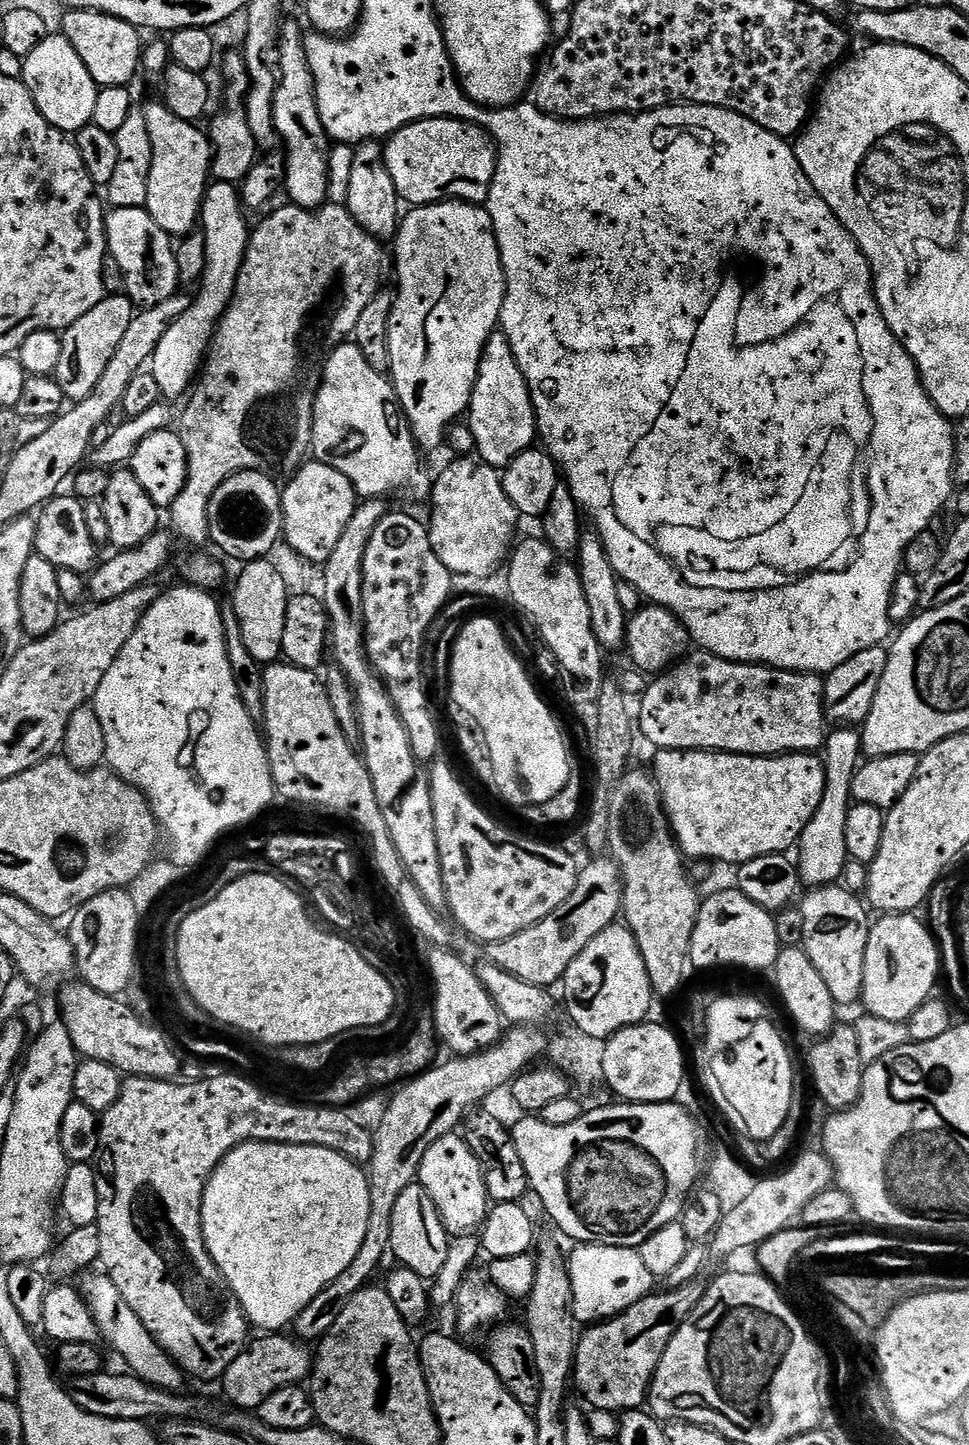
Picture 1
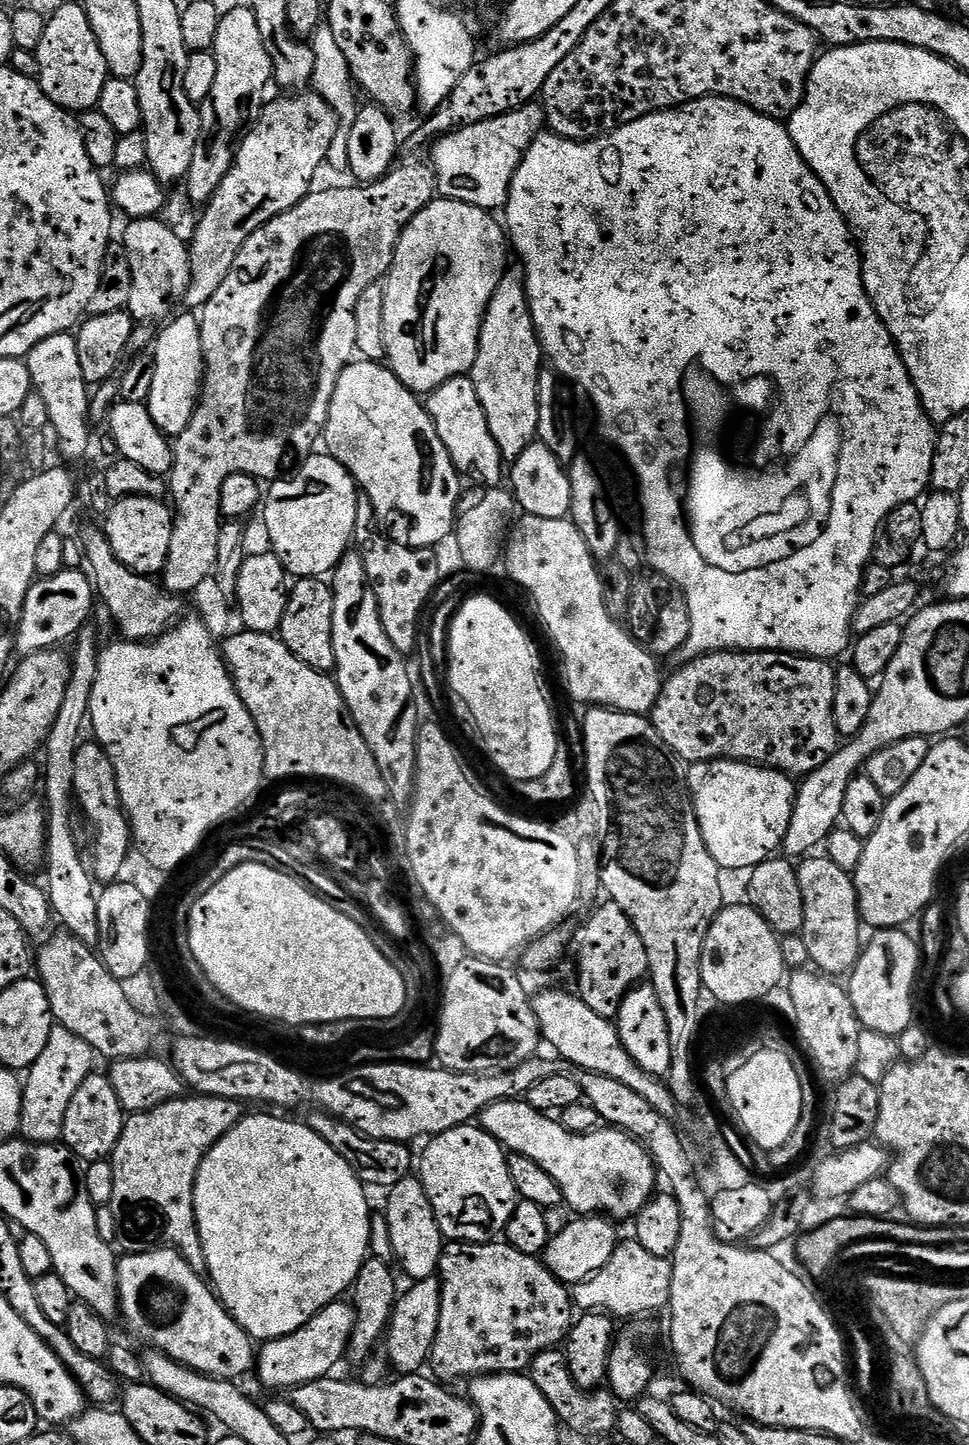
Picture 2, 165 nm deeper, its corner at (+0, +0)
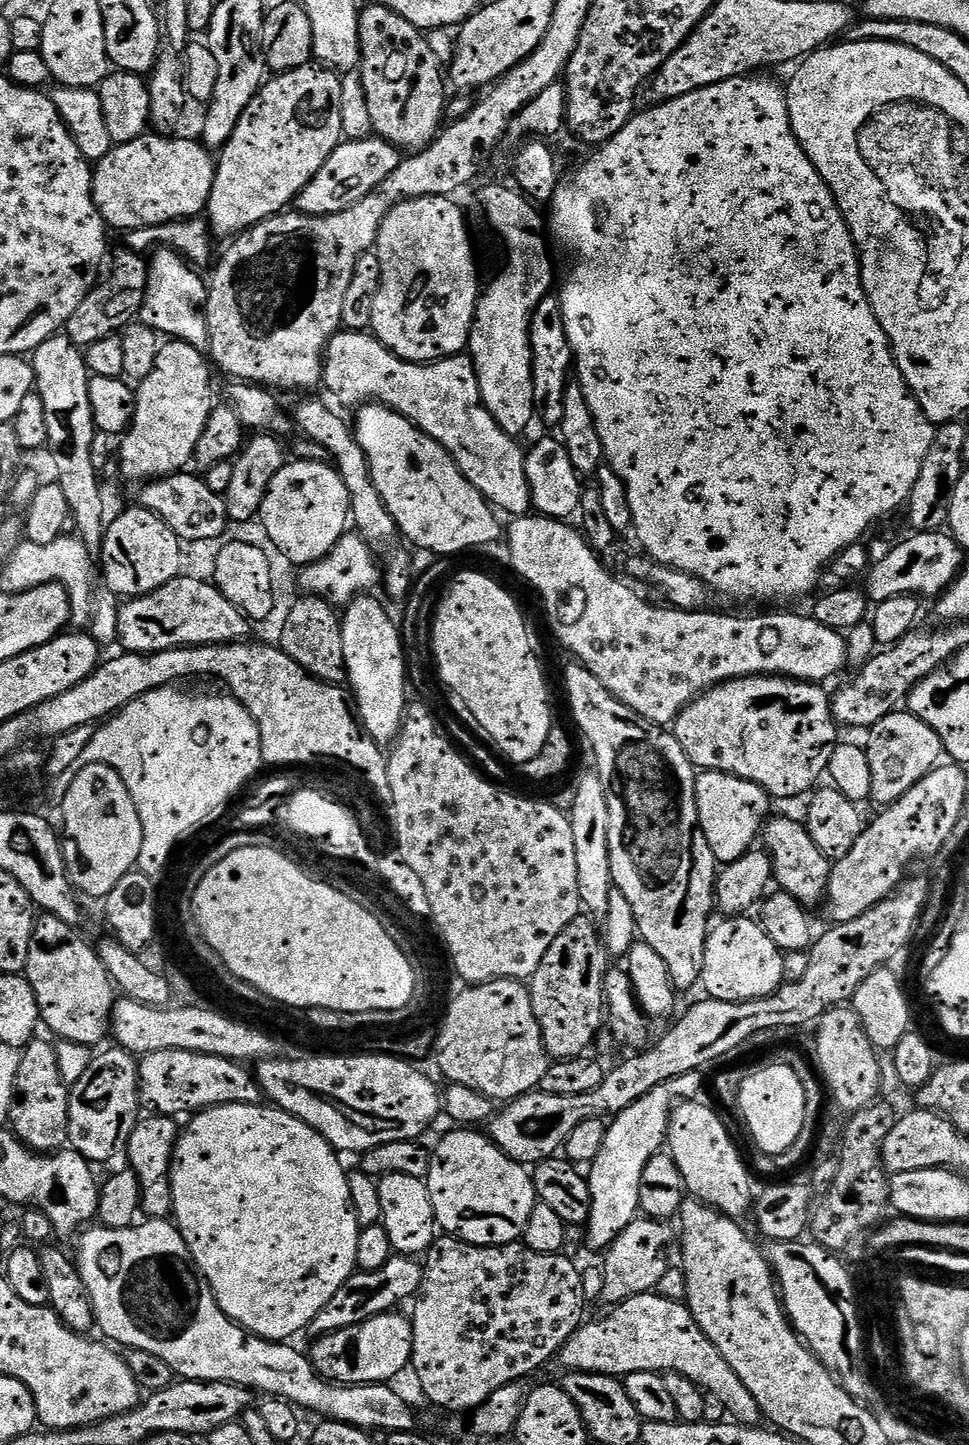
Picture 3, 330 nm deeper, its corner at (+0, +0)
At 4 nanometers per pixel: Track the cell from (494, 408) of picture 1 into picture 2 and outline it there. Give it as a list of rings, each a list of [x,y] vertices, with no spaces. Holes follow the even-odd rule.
[[[505,282],[490,298],[484,321],[480,327],[478,358],[474,358],[471,370],[474,390],[478,390],[478,402],[486,414],[486,426],[498,442],[498,450],[505,461],[511,462],[537,439],[539,424],[539,380],[542,349],[540,337],[532,321],[528,305],[528,289],[523,283]]]

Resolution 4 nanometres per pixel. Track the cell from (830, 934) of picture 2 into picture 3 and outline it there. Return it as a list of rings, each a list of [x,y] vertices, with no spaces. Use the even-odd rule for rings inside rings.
[[[772,818],[767,821],[762,833],[762,840],[763,843],[768,843],[766,848],[772,858],[775,883],[783,891],[795,896],[800,904],[805,906],[823,905],[828,895],[828,883],[832,878],[833,861],[828,860],[826,854],[822,854],[822,850],[818,850],[818,846],[814,846],[814,838],[810,838],[807,827],[801,821],[799,824],[796,820],[775,820],[775,818]]]

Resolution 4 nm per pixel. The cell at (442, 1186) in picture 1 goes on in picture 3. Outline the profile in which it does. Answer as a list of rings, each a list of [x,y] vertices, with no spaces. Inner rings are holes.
[[[452,1130],[449,1136],[444,1136],[440,1140],[440,1145],[434,1148],[432,1152],[432,1165],[428,1171],[428,1179],[426,1181],[430,1190],[430,1202],[434,1202],[434,1214],[436,1215],[436,1223],[447,1235],[456,1237],[457,1240],[463,1240],[466,1244],[480,1244],[483,1248],[495,1248],[501,1244],[514,1244],[523,1237],[526,1226],[530,1222],[530,1214],[534,1210],[534,1206],[538,1203],[536,1194],[536,1185],[532,1183],[532,1177],[529,1169],[522,1164],[516,1164],[511,1160],[505,1152],[492,1143],[487,1135],[481,1134],[476,1130]]]

